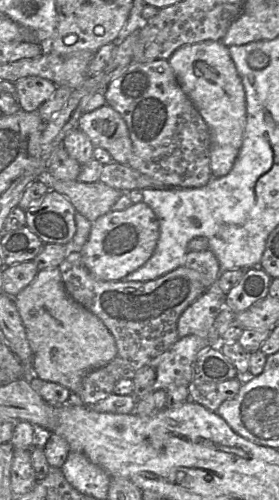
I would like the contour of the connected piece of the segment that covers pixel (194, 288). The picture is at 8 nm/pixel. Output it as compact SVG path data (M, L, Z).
M70 249L59 266L62 281L67 293L79 304L96 315L110 330L115 338L117 354L114 359L99 369L89 372L83 379L77 395L86 406L93 406L113 393L116 383L121 379L133 379L136 373L157 356L167 351L179 339L178 320L181 314L207 288L201 282L199 274L185 266L150 281L103 281L94 277L84 264L80 250Z

